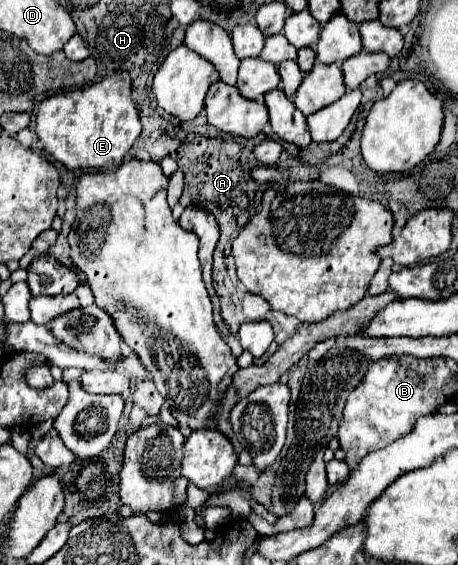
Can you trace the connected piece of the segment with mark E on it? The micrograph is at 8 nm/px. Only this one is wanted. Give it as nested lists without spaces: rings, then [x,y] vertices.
[[[120,70],[92,86],[44,98],[36,116],[36,132],[44,150],[68,170],[118,168],[142,132],[138,110],[130,94],[130,76]]]

